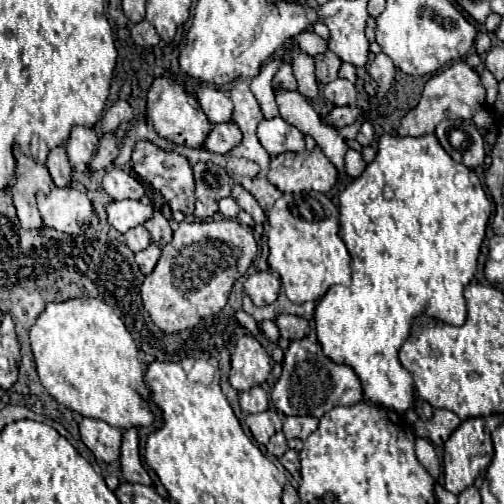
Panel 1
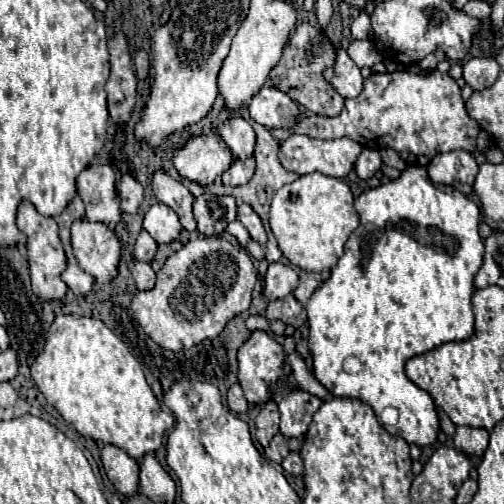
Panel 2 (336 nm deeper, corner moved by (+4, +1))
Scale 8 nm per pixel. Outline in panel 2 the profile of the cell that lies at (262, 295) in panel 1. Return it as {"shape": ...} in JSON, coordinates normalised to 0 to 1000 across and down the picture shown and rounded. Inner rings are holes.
{"shape":[[[534,524],[534,536],[522,552],[522,587],[530,595],[554,595],[577,583],[589,567],[589,540],[569,524]]]}

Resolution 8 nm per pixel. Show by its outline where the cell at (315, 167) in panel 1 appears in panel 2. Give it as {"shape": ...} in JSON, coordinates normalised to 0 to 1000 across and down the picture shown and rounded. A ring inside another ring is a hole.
{"shape":[[[577,266],[565,282],[558,282],[554,294],[554,321],[565,337],[585,341],[593,349],[617,345],[617,341],[637,341],[645,349],[661,353],[681,353],[700,337],[700,325],[708,310],[716,306],[716,290],[696,278],[696,274],[661,274],[661,278],[633,278],[633,274],[613,274],[605,266]]]}

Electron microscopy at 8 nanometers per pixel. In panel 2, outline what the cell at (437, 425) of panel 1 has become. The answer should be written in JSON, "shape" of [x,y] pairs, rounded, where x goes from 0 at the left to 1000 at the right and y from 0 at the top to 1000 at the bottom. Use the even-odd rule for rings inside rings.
{"shape":[[[907,845],[899,881],[907,893],[919,893],[931,905],[954,905],[970,881],[970,857],[958,849]]]}

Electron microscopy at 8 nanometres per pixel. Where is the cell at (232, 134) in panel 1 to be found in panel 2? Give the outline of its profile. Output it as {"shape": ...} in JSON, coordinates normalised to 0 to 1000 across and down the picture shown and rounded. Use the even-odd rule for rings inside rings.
{"shape":[[[494,310],[490,317],[474,317],[462,313],[454,337],[442,341],[442,365],[458,365],[458,369],[474,369],[474,365],[490,365],[498,357],[506,341],[506,317]]]}

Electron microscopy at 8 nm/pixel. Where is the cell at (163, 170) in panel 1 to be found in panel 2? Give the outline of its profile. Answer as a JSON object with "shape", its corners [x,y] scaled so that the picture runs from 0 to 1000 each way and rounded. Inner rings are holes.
{"shape":[[[312,337],[304,345],[304,381],[315,401],[323,401],[347,417],[347,425],[355,429],[355,440],[367,456],[383,460],[391,452],[383,421],[379,421],[379,405],[383,405],[387,389],[355,357],[343,357],[323,337]]]}

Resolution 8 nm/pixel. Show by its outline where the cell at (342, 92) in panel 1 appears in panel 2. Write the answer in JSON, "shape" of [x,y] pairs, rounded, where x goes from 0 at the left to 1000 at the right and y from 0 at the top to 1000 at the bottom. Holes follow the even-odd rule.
{"shape":[[[677,93],[667,97],[665,147],[657,159],[657,171],[681,190],[681,194],[704,194],[720,179],[720,155],[708,135],[708,127],[688,111],[688,103]]]}

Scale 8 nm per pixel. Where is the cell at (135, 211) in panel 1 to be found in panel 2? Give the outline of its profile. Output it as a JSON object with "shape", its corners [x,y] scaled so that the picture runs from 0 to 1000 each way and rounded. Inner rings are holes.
{"shape":[[[312,401],[292,417],[284,433],[284,456],[292,456],[308,472],[308,480],[335,484],[355,472],[359,444],[351,425],[335,409]]]}

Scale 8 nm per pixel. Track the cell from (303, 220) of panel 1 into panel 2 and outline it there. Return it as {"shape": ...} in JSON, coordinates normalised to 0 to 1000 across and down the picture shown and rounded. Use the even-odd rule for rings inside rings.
{"shape":[[[605,345],[550,377],[538,397],[534,444],[562,508],[581,528],[609,540],[645,540],[681,508],[685,480],[712,448],[712,425],[700,409],[700,385],[681,357],[641,345]]]}

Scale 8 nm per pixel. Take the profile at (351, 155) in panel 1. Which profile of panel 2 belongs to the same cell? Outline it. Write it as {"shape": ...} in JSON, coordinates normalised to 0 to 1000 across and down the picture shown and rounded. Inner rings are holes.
{"shape":[[[724,294],[724,298],[712,306],[708,321],[704,321],[704,341],[708,341],[708,349],[712,349],[716,357],[728,357],[732,349],[740,349],[740,345],[752,337],[752,329],[756,329],[756,310],[752,310],[752,302],[740,298],[740,294]]]}

